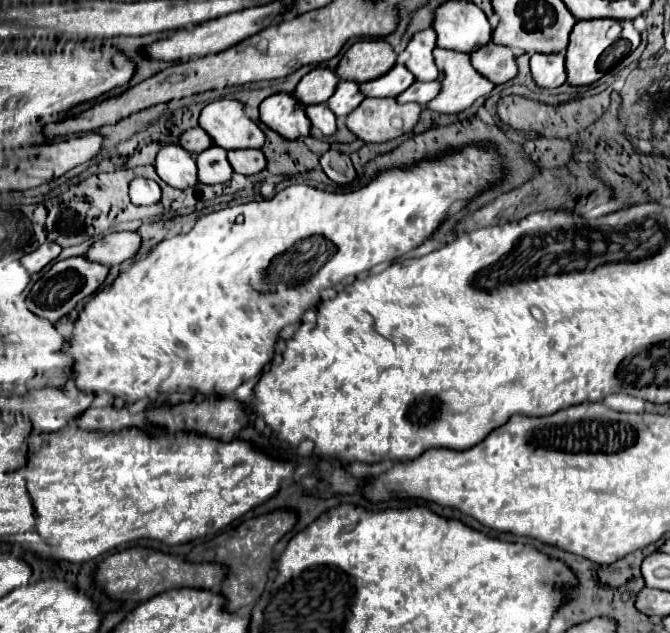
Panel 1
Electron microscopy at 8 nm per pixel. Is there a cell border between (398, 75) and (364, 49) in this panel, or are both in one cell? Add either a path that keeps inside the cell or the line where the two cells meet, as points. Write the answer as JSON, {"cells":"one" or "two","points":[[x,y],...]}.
{"cells":"two","points":[[360,85],[362,83],[367,83],[369,80],[375,80],[375,78],[378,78],[379,76],[384,76],[397,63]]}

